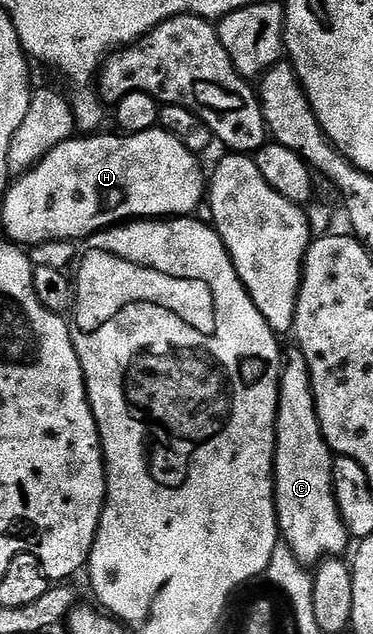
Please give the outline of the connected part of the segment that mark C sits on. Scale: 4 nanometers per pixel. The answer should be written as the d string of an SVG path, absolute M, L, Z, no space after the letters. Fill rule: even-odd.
M299 347L285 351L280 370L280 401L276 411L276 520L280 523L283 543L297 556L301 564L316 566L328 557L343 557L350 537L340 517L336 505L336 495L332 485L332 462L334 453L329 448L318 422L316 399L312 393L310 366L300 353Z

